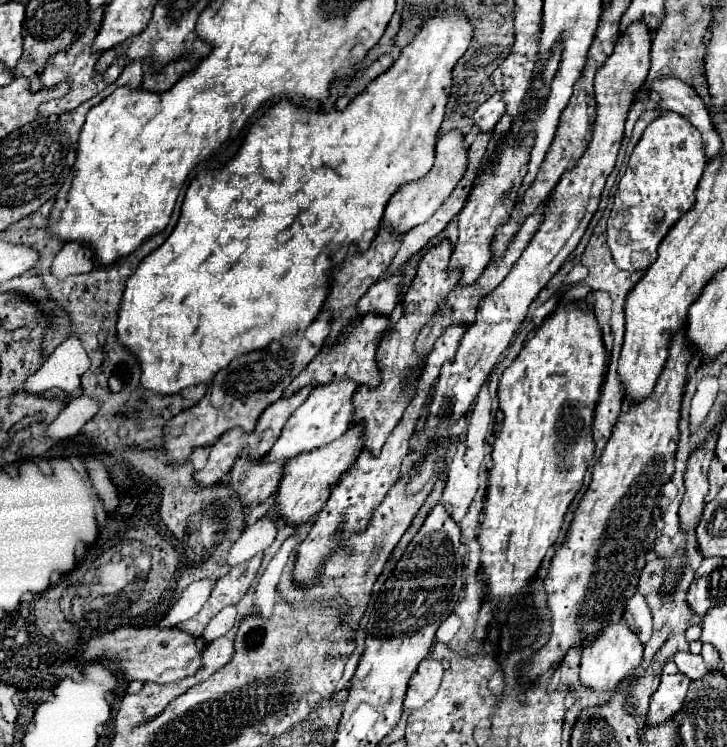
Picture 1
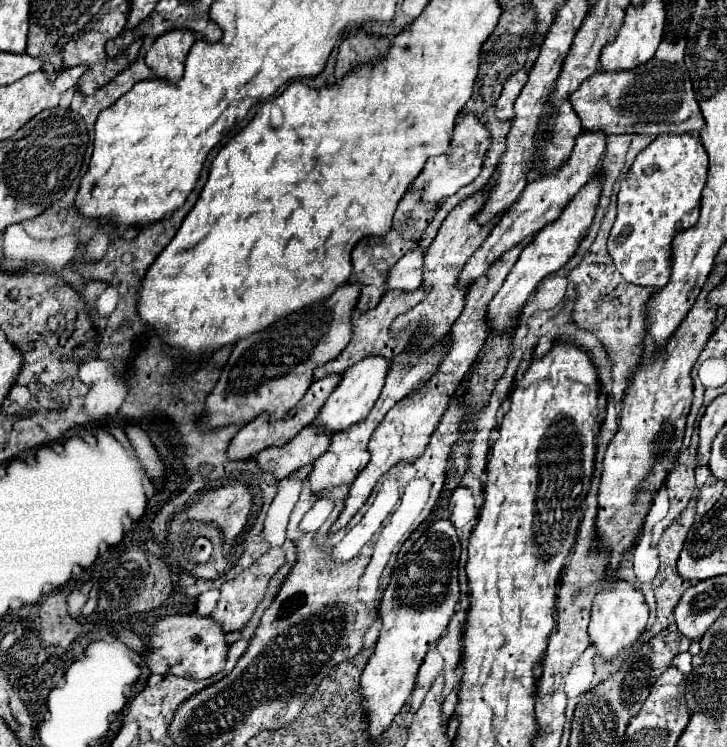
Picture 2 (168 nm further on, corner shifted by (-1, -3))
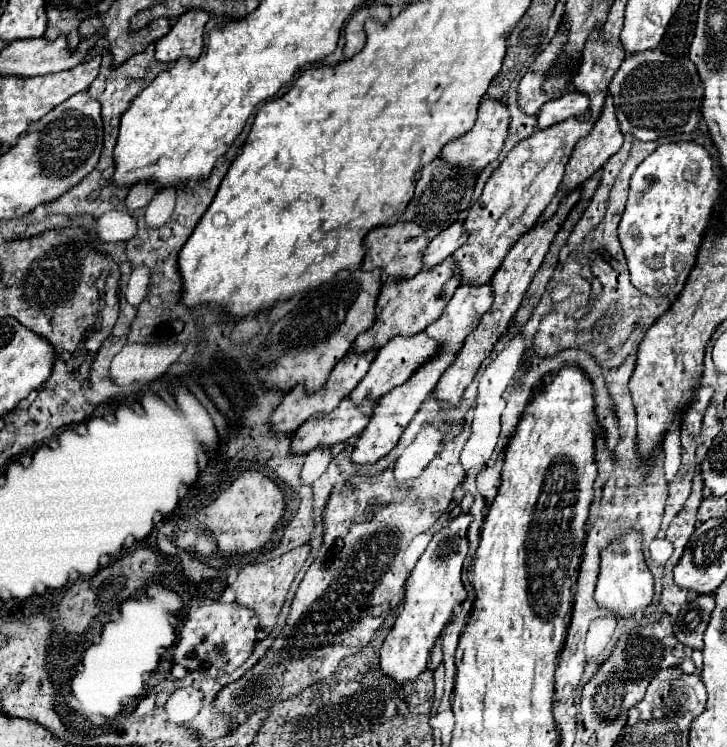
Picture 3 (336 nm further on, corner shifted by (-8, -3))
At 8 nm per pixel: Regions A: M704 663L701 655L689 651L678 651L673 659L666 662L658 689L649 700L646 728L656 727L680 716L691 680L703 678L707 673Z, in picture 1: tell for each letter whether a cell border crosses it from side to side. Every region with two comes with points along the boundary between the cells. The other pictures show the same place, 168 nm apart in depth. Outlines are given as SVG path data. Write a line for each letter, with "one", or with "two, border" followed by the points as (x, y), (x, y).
A: two, border (673, 659), (675, 665), (691, 679)

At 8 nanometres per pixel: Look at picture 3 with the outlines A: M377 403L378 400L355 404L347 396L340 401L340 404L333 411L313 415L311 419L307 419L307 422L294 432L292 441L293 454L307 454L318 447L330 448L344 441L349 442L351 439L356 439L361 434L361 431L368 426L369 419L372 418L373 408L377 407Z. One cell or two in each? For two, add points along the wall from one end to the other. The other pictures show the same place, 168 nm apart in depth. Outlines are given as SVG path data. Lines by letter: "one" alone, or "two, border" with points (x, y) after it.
A: one

